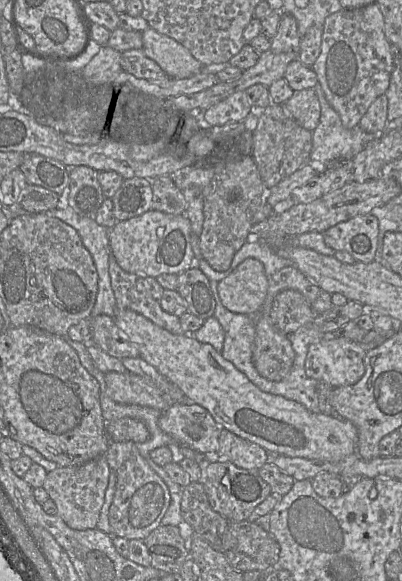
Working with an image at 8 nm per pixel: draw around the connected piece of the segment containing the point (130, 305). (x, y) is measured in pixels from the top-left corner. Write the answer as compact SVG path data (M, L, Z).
M111 250L108 263L111 287L114 292L116 307L118 310L132 310L172 334L186 334L186 332L181 326L179 317L169 314L162 309L160 301L164 289L157 282L156 278L125 272L118 265L116 259L111 254Z

